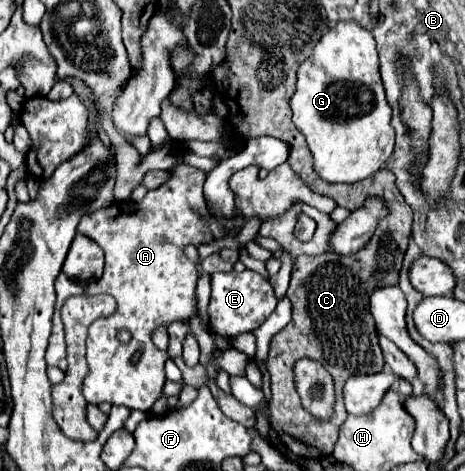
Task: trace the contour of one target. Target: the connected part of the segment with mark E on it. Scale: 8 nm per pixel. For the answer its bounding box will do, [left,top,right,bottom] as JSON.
[208,269,276,339]

